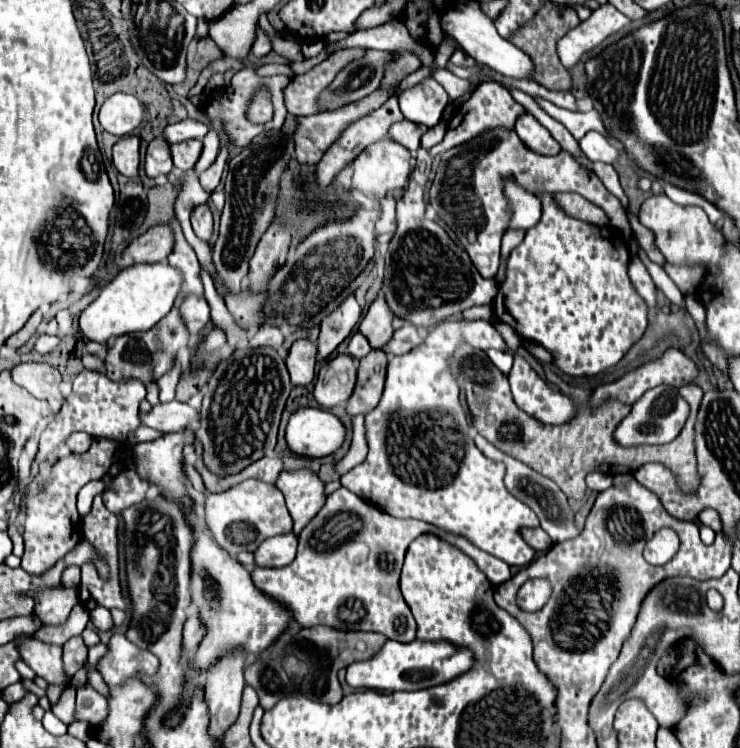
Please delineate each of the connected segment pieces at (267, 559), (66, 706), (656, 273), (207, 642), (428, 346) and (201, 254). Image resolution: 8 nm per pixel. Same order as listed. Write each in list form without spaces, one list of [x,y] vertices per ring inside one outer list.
[[[293,533],[265,539],[265,543],[259,545],[259,549],[255,551],[255,565],[285,567],[295,559],[295,551],[297,551],[297,537]]]
[[[75,687],[63,689],[61,697],[57,703],[51,703],[51,711],[63,721],[63,723],[73,723],[75,721]]]
[[[640,246],[638,257],[643,261],[643,265],[647,267],[649,275],[653,277],[653,283],[657,285],[657,289],[661,289],[661,291],[665,293],[665,297],[667,297],[673,305],[677,305],[679,309],[685,309],[685,297],[683,297],[683,293],[677,289],[677,285],[669,279],[669,275],[667,275],[659,265],[655,265],[653,261],[649,261],[649,257],[647,257],[646,253]]]
[[[187,513],[187,521],[197,533],[197,541],[191,555],[191,597],[193,603],[199,607],[203,625],[209,629],[207,637],[197,649],[193,667],[187,675],[187,691],[191,691],[197,683],[205,683],[207,667],[215,659],[219,659],[227,649],[243,647],[253,655],[265,651],[287,629],[291,615],[285,607],[279,607],[279,603],[255,589],[251,575],[245,571],[245,567],[239,561],[235,561],[227,551],[223,551],[209,533],[205,533],[207,525],[197,513]]]
[[[461,319],[461,321],[443,321],[443,323],[435,325],[435,327],[429,331],[429,335],[425,337],[425,341],[423,341],[421,345],[413,347],[413,349],[411,349],[409,353],[405,353],[405,355],[399,355],[399,357],[391,357],[391,359],[389,359],[389,365],[387,365],[387,381],[385,381],[383,397],[381,397],[379,405],[377,405],[373,411],[369,411],[369,413],[365,415],[365,437],[367,437],[367,445],[369,445],[369,455],[367,455],[367,459],[365,459],[361,465],[353,467],[349,473],[345,473],[345,475],[341,477],[341,485],[347,487],[349,491],[353,491],[355,495],[359,495],[363,501],[375,505],[377,509],[381,509],[381,511],[385,511],[385,513],[389,513],[389,515],[393,515],[393,517],[409,517],[409,519],[427,521],[427,523],[431,523],[431,525],[435,525],[435,527],[439,527],[439,529],[445,529],[445,531],[449,531],[449,533],[455,533],[455,535],[465,537],[465,539],[471,541],[475,547],[479,547],[479,549],[491,553],[493,557],[497,557],[497,559],[501,559],[501,561],[507,561],[509,565],[525,567],[525,565],[529,565],[529,563],[533,561],[535,551],[523,541],[523,537],[519,535],[519,529],[521,529],[521,527],[539,527],[539,519],[537,519],[537,515],[535,515],[525,503],[521,503],[519,499],[515,499],[515,497],[505,489],[505,485],[503,485],[503,475],[505,475],[503,463],[487,459],[487,457],[475,447],[475,443],[473,443],[473,441],[469,439],[469,435],[467,435],[467,415],[465,415],[465,411],[463,411],[463,407],[461,407],[461,403],[459,403],[459,385],[455,385],[455,377],[451,375],[451,369],[449,369],[449,359],[451,359],[451,355],[453,355],[463,343],[473,345],[475,349],[499,349],[499,351],[507,351],[505,341],[501,339],[501,335],[495,331],[495,327],[493,327],[489,321],[465,321],[465,319]]]
[[[191,227],[183,229],[183,233],[185,233],[185,239],[189,241],[189,245],[195,249],[195,253],[197,253],[197,257],[199,257],[199,263],[215,277],[215,267],[213,267],[213,263],[211,263],[211,259],[209,259],[209,245],[203,243],[203,241],[193,233]]]

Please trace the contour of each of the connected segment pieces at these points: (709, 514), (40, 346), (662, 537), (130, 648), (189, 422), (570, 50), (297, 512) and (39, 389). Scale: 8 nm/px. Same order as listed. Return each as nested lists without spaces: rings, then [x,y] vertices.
[[[705,509],[705,511],[699,515],[699,521],[701,521],[703,525],[711,527],[715,533],[721,531],[721,517],[719,517],[719,513],[713,511],[713,509]]]
[[[41,335],[41,337],[37,337],[33,349],[35,349],[37,353],[45,355],[45,353],[51,353],[57,345],[59,345],[59,337],[53,337],[53,335]]]
[[[661,529],[653,539],[647,541],[645,545],[645,559],[651,565],[665,565],[679,549],[679,537],[673,529]]]
[[[113,633],[107,643],[107,653],[97,663],[97,671],[101,673],[107,685],[119,685],[121,681],[135,677],[137,673],[153,675],[159,667],[159,661],[153,653],[135,647],[121,633]]]
[[[171,401],[151,407],[151,411],[141,413],[139,419],[141,425],[147,425],[163,433],[171,433],[171,431],[183,431],[187,427],[195,427],[199,423],[199,411],[189,407],[187,403]]]
[[[609,3],[595,9],[587,21],[583,21],[579,27],[571,29],[567,35],[563,35],[559,39],[557,55],[563,63],[563,67],[571,69],[581,59],[583,53],[591,51],[607,35],[617,33],[619,29],[627,27],[629,23],[631,21]]]
[[[309,469],[283,471],[275,481],[275,487],[283,491],[287,509],[293,517],[293,533],[299,535],[301,529],[315,517],[325,501],[323,481]]]
[[[19,363],[11,369],[13,381],[27,389],[37,399],[63,399],[59,391],[61,375],[55,367],[45,363]]]

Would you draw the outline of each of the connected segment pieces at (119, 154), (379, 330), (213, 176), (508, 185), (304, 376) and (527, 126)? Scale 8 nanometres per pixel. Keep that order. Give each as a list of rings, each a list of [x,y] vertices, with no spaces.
[[[127,135],[113,145],[113,165],[125,177],[137,177],[139,171],[139,137]]]
[[[379,295],[379,297],[371,303],[367,315],[363,317],[363,321],[361,321],[361,325],[359,325],[359,333],[361,333],[363,337],[367,337],[367,341],[371,343],[373,349],[381,349],[381,347],[391,339],[391,335],[393,335],[391,321],[393,321],[393,313],[391,313],[391,309],[387,307],[385,297]]]
[[[221,149],[219,155],[217,155],[217,159],[215,159],[215,163],[213,163],[207,171],[203,171],[203,173],[199,175],[199,181],[201,181],[201,185],[203,185],[203,189],[205,189],[207,193],[213,193],[215,187],[219,185],[221,173],[223,173],[223,167],[225,167],[225,161],[227,161],[227,151]]]
[[[513,179],[505,181],[505,195],[511,203],[511,225],[509,229],[517,227],[533,227],[541,219],[541,201],[521,189]]]
[[[297,339],[287,355],[287,369],[293,385],[309,385],[315,377],[317,345],[309,339]]]
[[[529,113],[519,117],[519,121],[515,125],[515,133],[535,153],[557,155],[561,151],[561,145],[551,137],[551,133]]]

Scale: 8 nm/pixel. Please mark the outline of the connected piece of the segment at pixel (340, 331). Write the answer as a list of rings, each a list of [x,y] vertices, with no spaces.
[[[349,295],[333,313],[329,313],[321,321],[321,333],[319,333],[319,359],[327,359],[329,353],[337,349],[337,345],[351,335],[353,327],[359,323],[361,307],[355,301],[353,295]]]

